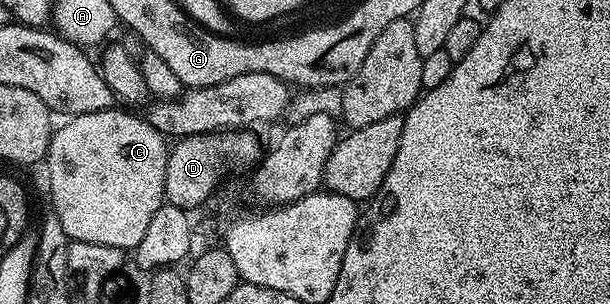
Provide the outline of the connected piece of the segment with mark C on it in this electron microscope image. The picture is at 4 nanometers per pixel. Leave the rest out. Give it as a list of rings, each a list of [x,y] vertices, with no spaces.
[[[114,108],[112,110],[100,110],[90,114],[79,114],[70,117],[68,120],[56,127],[53,131],[53,138],[49,141],[49,194],[53,197],[52,213],[63,224],[63,232],[73,242],[86,242],[96,246],[110,246],[119,248],[123,252],[136,251],[139,240],[147,233],[147,224],[151,224],[151,216],[155,216],[157,209],[166,201],[165,196],[165,173],[167,172],[167,160],[169,159],[170,147],[167,145],[166,135],[158,132],[144,117],[136,118],[125,110]]]

